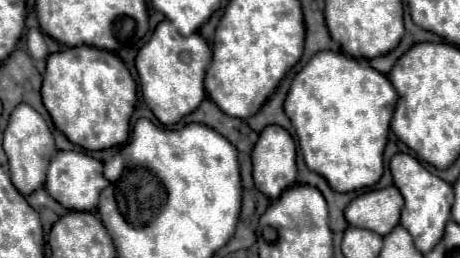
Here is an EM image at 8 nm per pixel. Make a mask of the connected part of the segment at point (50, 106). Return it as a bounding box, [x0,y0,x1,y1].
[41,46,137,150]

